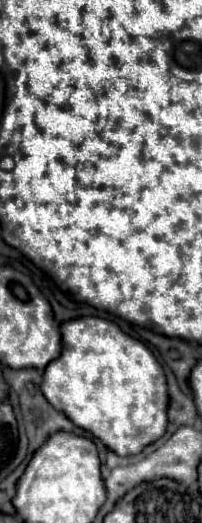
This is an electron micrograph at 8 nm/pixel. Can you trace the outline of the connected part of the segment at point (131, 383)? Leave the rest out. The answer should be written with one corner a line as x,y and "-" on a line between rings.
83,316
63,322
61,342
63,342
61,356
47,364
41,384
41,392
55,410
65,412
75,426
91,432
119,456
139,454
145,446
149,446
151,442
165,434
169,404
167,380
161,364
157,362
157,358
153,356
145,342
131,338
115,322
97,316

